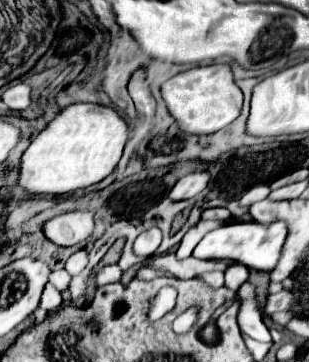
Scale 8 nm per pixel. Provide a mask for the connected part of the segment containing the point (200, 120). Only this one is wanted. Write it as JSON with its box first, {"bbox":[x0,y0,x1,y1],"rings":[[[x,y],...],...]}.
{"bbox":[161,64,241,134],"rings":[[[227,64],[197,66],[175,74],[161,86],[161,94],[171,116],[187,134],[211,134],[231,124],[241,112],[241,90]]]}

